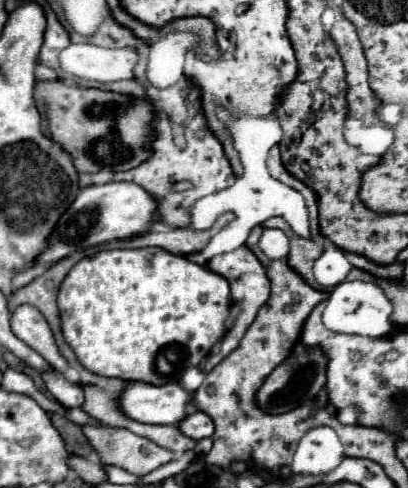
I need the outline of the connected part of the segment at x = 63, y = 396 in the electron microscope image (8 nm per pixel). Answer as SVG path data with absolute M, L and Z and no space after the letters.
M46 372L42 374L46 380L46 388L50 394L66 408L80 408L80 402L84 402L84 390L80 384L72 384L64 378L62 372Z

